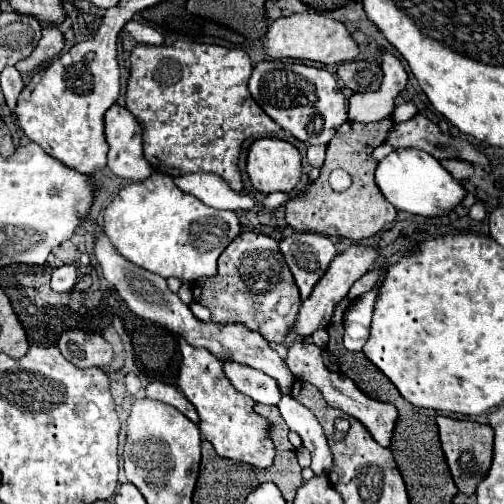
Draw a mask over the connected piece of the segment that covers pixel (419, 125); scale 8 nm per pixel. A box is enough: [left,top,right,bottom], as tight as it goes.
[388,115,492,171]

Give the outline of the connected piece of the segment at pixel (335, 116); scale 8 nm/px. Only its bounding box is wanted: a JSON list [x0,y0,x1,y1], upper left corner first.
[250,61,348,145]

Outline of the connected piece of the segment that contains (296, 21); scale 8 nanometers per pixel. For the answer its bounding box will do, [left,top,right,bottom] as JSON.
[264,11,358,65]

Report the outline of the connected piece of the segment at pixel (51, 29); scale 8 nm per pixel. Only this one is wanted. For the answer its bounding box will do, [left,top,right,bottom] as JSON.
[16,25,64,73]

